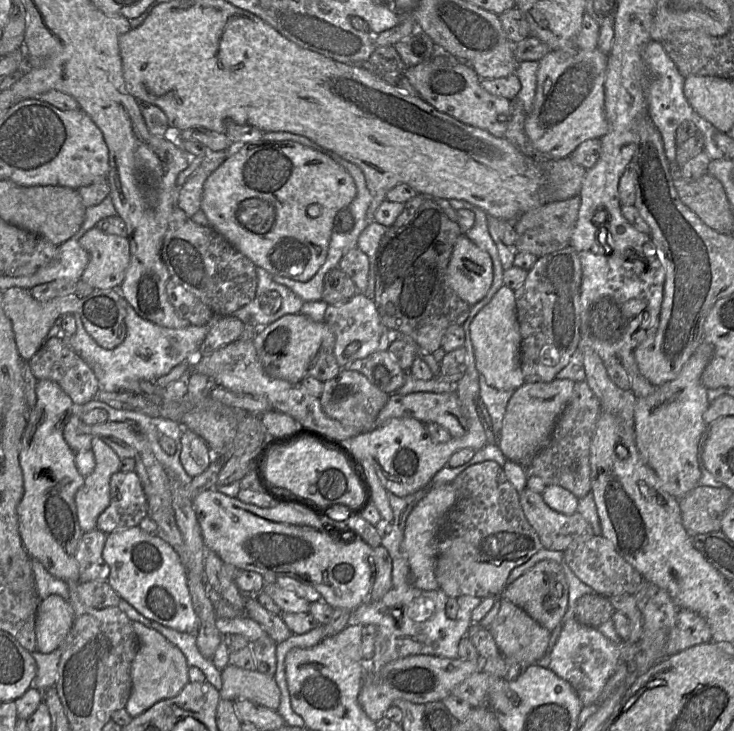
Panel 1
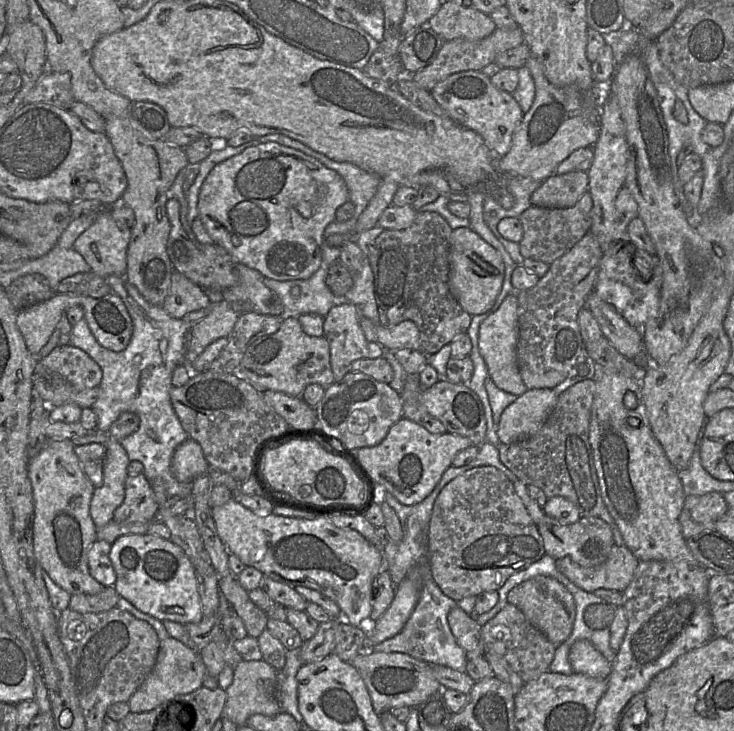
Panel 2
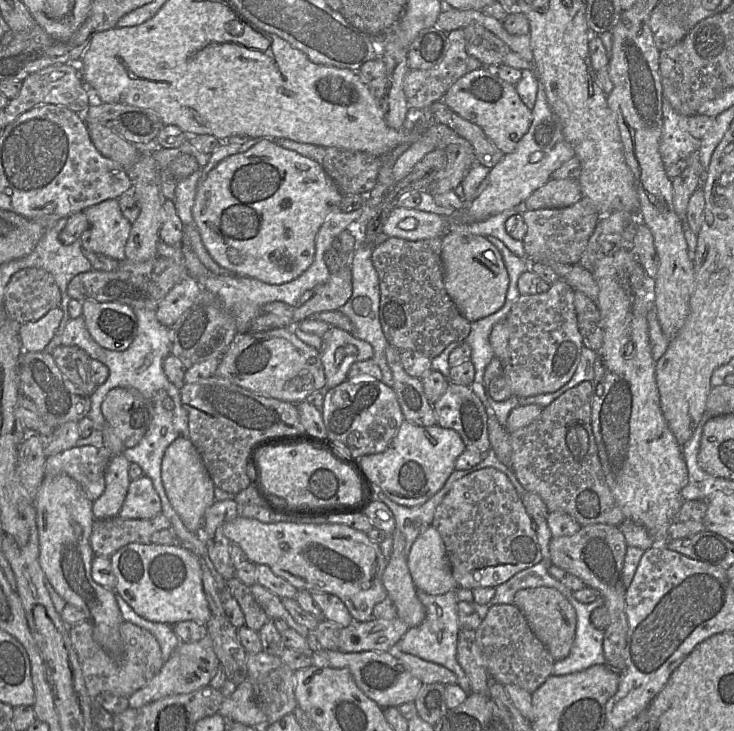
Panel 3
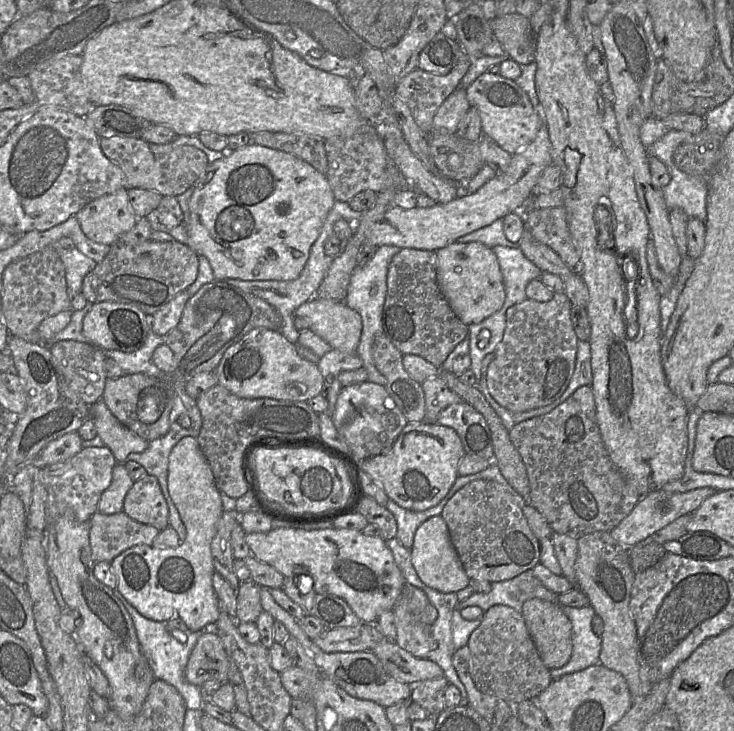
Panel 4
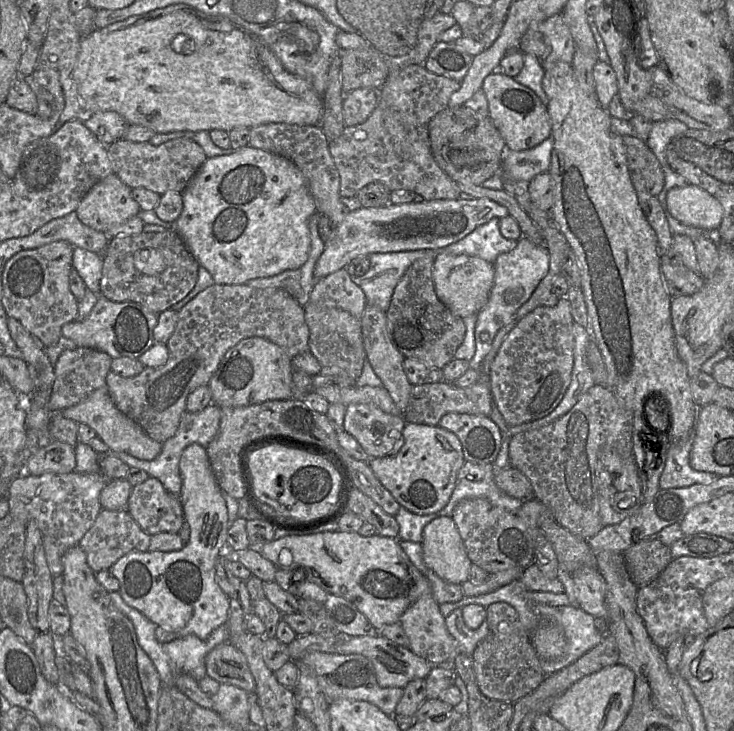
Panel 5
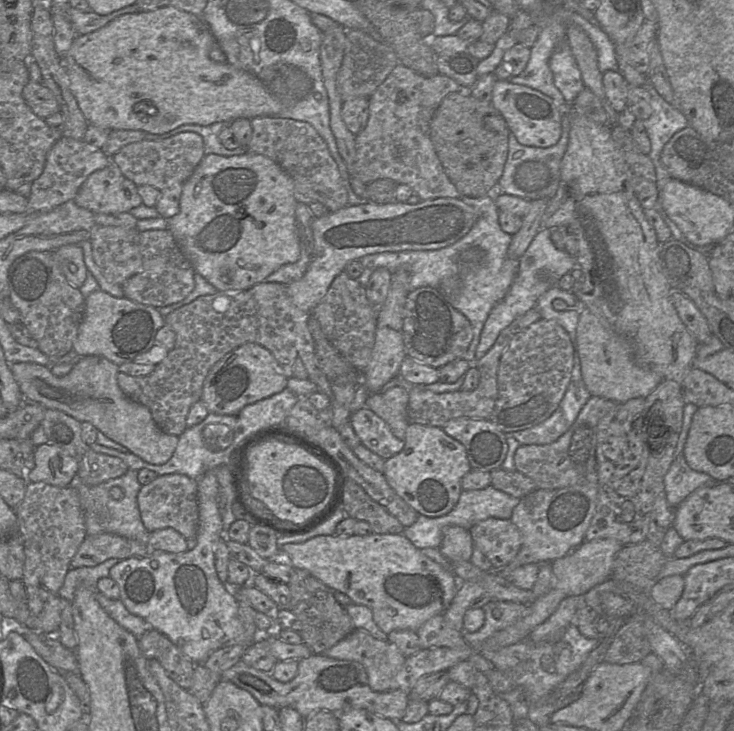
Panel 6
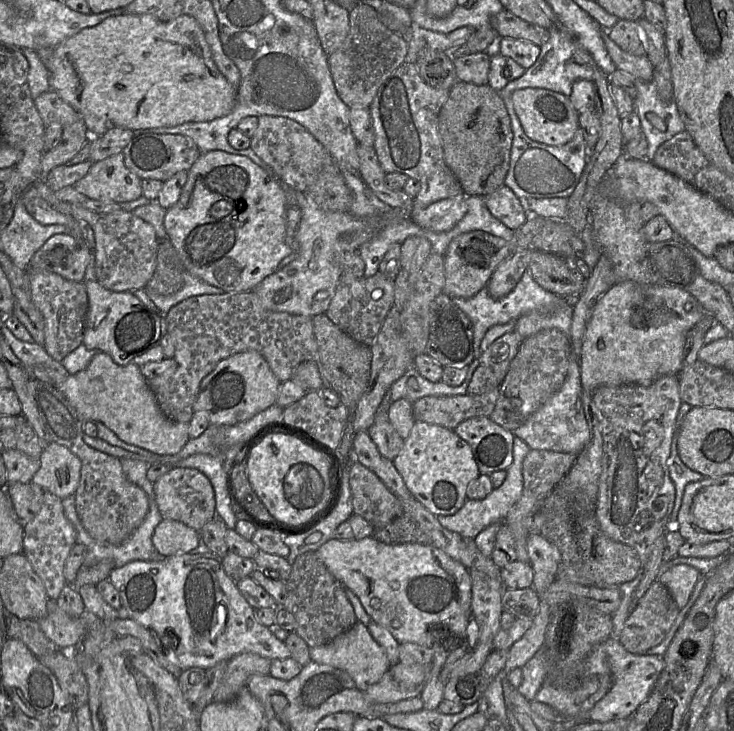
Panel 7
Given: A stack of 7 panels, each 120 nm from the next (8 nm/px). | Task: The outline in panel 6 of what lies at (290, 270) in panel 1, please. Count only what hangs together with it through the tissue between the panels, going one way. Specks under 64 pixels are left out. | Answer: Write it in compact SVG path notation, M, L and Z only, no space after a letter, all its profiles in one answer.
M251 152L231 156L208 154L203 157L192 175L185 181L180 198L180 211L175 216L167 219L168 229L174 236L183 253L191 262L197 274L202 275L218 291L239 292L264 282L269 275L277 271L281 266L294 263L299 259L300 241L295 216L297 203L294 197L293 179L270 158Z

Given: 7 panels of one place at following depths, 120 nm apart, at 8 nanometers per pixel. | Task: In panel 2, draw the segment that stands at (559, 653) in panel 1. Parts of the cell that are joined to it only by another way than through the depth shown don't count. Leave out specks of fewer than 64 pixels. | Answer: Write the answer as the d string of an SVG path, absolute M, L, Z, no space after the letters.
M588 640L575 641L568 654L573 673L594 678L607 679L612 663L607 660Z

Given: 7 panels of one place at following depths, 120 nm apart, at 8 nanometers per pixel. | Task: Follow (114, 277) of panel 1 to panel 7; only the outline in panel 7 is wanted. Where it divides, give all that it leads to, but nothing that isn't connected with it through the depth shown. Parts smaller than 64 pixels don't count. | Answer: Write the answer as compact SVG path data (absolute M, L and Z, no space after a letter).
M121 152L102 161L93 163L89 172L74 187L88 199L122 204L142 197L143 191L141 184L142 179L126 167L124 156Z

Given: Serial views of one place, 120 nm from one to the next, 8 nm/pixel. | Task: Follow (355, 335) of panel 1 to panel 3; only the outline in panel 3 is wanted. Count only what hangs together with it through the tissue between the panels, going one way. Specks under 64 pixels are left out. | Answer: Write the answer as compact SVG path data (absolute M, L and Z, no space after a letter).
M330 327L322 336L320 355L326 383L324 390L318 391L326 392L348 379L353 363L372 359L374 351L368 342L338 327Z

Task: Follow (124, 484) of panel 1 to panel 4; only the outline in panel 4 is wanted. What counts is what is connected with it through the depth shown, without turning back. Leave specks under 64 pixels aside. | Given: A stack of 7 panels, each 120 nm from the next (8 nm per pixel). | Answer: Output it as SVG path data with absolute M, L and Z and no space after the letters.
M146 474L127 492L123 511L133 520L163 530L169 526L169 509L157 478Z

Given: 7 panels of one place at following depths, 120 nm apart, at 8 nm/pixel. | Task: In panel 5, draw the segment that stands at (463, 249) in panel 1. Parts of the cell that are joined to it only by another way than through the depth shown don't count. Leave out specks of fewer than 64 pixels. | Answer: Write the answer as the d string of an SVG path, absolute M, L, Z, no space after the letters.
M439 253L434 261L433 282L438 298L456 316L479 313L487 304L494 283L494 264L469 255Z

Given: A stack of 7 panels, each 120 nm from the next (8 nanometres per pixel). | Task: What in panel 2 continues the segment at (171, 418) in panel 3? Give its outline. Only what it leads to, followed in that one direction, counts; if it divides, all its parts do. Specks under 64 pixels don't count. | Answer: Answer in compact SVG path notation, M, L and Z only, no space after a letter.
M110 275L104 279L125 304L132 319L133 332L127 347L123 351L114 352L97 342L84 318L72 327L69 345L87 353L102 370L102 380L98 386L99 397L90 407L97 416L95 430L108 432L123 412L137 414L140 418L139 428L119 442L129 461L140 462L144 468L142 474L150 484L160 481L169 498L190 497L192 484L176 480L170 468L174 450L189 436L173 409L169 392L173 387L173 370L183 361L186 335L192 324L170 316L162 306L149 303L125 276Z

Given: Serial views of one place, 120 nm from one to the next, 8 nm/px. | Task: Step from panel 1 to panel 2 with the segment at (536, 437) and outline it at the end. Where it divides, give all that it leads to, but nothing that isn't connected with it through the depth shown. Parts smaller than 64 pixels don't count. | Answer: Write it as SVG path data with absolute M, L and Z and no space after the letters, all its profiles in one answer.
M528 389L507 406L497 428L499 441L510 444L535 435L555 407L558 396L553 389Z

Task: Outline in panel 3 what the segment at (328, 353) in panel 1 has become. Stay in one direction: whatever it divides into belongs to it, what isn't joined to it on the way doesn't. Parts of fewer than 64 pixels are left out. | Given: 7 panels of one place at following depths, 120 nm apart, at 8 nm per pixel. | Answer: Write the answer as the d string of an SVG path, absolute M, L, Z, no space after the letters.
M293 326L238 333L220 358L217 375L259 395L290 403L305 401L311 393L324 390L326 383L320 351L302 342Z

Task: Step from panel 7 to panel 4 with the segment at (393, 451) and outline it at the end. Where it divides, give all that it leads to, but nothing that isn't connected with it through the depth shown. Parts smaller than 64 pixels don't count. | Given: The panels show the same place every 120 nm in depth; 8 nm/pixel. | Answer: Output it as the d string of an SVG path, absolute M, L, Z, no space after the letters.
M369 381L342 387L330 417L358 462L389 452L408 423L385 386Z

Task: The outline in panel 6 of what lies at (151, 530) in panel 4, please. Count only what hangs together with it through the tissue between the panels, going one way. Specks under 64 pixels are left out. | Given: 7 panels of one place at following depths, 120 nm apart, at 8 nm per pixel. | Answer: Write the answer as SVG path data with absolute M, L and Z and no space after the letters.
M113 533L87 535L70 562L71 568L94 567L110 558L143 557L147 544Z

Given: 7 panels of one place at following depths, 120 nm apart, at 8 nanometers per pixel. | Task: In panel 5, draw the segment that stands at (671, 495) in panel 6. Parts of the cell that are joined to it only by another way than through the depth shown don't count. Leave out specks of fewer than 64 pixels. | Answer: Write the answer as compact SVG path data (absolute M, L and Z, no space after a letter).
M694 403L693 424L686 442L669 445L663 471L659 478L660 489L689 487L694 484L710 484L717 475L694 470L689 464L689 454L695 438L702 406Z

